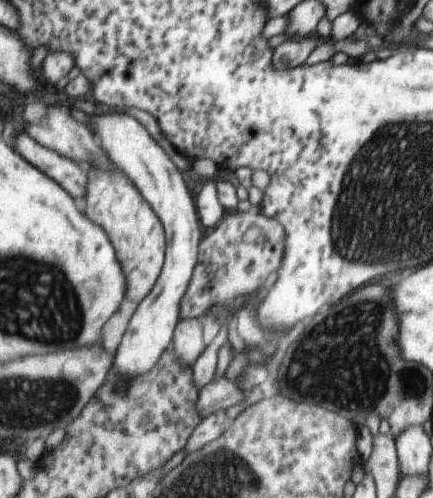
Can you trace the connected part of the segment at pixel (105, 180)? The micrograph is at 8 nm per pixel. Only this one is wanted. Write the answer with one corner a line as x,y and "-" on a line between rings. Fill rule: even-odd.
116,166
110,171
92,167
88,170
88,176
86,211
92,215
94,223
100,221
102,229
116,247
116,257
128,281
126,297
134,303
140,303
157,285
166,265
167,237
164,237
163,222
147,199
142,199
142,192
135,182

